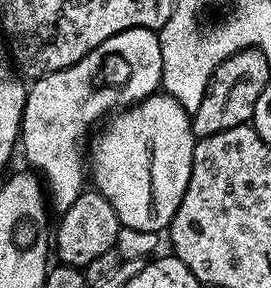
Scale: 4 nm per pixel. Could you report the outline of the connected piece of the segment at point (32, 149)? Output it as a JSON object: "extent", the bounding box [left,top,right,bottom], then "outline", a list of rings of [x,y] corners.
{"extent":[20,27,162,212],"outline":[[[133,27],[108,37],[108,41],[96,45],[96,49],[89,51],[83,59],[76,61],[71,67],[42,75],[29,84],[22,114],[20,151],[26,154],[31,168],[39,167],[34,169],[40,172],[44,180],[49,202],[53,210],[55,207],[55,212],[66,211],[68,205],[72,205],[72,201],[76,201],[76,197],[80,197],[80,193],[87,186],[88,136],[91,132],[115,109],[125,109],[155,94],[159,90],[161,81],[162,54],[158,35],[149,27]]]}

